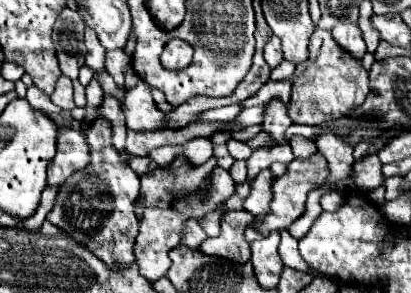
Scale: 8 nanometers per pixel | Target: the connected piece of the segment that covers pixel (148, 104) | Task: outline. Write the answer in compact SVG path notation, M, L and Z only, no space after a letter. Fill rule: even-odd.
M139 81L133 89L125 93L123 113L127 121L127 129L131 131L157 131L161 129L163 113L155 107L151 89L143 81Z

